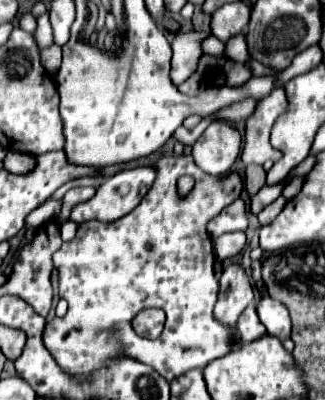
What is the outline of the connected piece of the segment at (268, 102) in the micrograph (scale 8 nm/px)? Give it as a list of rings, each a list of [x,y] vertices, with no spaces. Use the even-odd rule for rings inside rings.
[[[273,91],[269,97],[261,99],[257,103],[255,113],[245,121],[245,137],[243,137],[243,151],[241,161],[245,165],[255,163],[263,165],[265,161],[277,161],[281,153],[271,147],[269,143],[269,131],[275,119],[285,113],[287,109],[287,97],[285,91]],[[265,145],[269,147],[269,155],[265,155]]]

